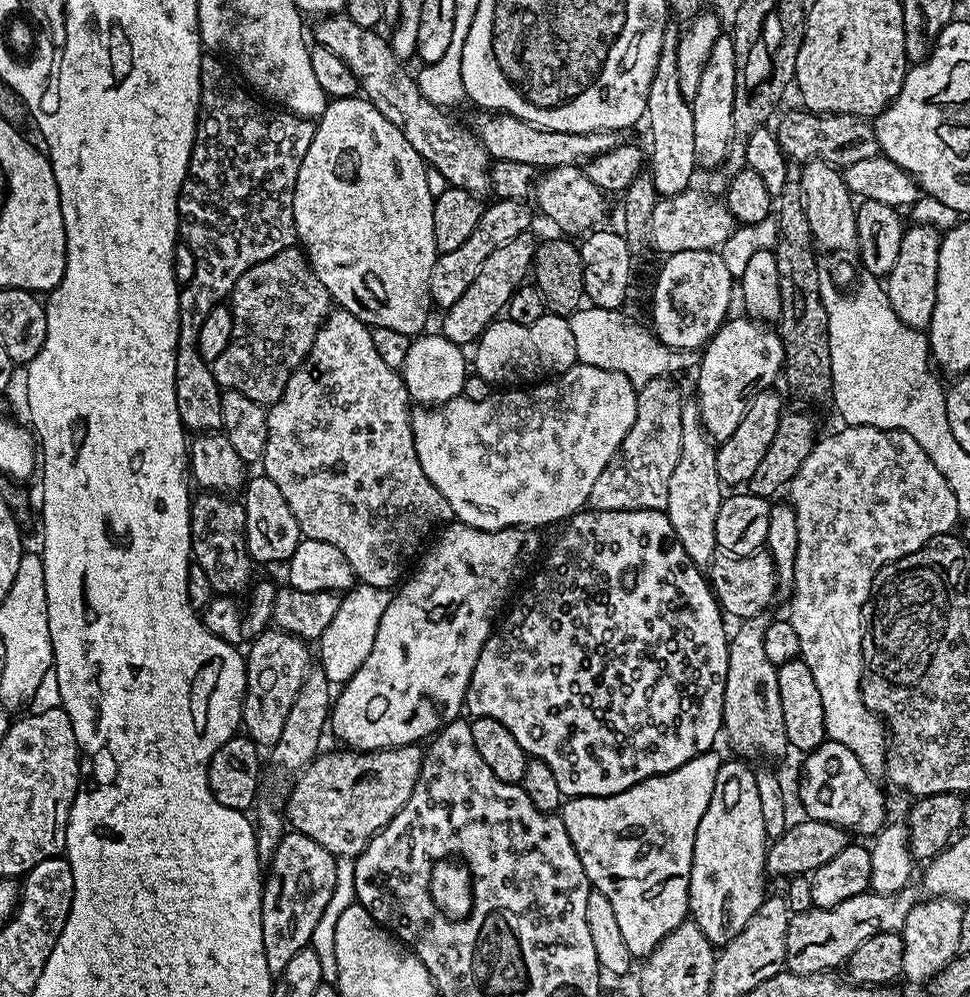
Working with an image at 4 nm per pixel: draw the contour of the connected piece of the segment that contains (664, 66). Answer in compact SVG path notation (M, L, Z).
M669 26L664 31L658 66L650 81L646 125L652 141L646 144L646 169L652 175L657 197L689 191L692 175L698 172L694 158L694 114L689 100L682 98L678 83L678 42L681 29Z

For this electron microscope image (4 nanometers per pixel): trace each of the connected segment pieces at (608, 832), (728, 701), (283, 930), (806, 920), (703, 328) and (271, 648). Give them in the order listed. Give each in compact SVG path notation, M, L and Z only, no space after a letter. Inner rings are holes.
M715 751L703 752L673 772L651 776L618 794L573 796L563 801L566 834L570 834L570 842L574 842L578 862L582 862L582 870L586 870L589 885L606 894L618 917L618 930L622 930L626 950L630 950L633 958L648 956L670 930L689 919L688 891L694 838L698 834L698 822L702 822L702 814L706 814L706 806L710 806L710 794L714 794L714 778L718 778L722 763L721 757L716 755Z
M761 614L758 616L751 616L749 620L740 620L737 623L735 632L731 633L728 641L728 669L726 670L726 686L724 687L724 722L722 725L723 735L728 735L728 740L732 743L733 753L739 754L744 758L752 758L748 756L784 756L790 752L790 745L786 738L786 722L782 722L782 698L778 694L778 674L776 673L777 665L770 662L770 658L766 658L766 649L764 647L764 639L766 638L766 626L768 625L769 617Z
M295 830L285 831L272 859L266 868L266 875L262 880L262 946L266 950L266 966L272 977L282 974L286 966L298 954L298 950L309 947L312 943L314 928L318 920L326 911L335 888L335 866L337 857L326 850L326 846L318 846L314 838L306 838L306 834Z
M909 886L892 896L866 891L833 908L813 906L808 912L793 915L786 930L786 968L798 974L826 972L839 969L866 938L883 932L899 933L910 910L918 902L915 887Z
M682 250L673 252L660 268L656 276L656 285L652 288L652 324L651 331L666 346L681 350L700 350L712 339L729 315L728 307L734 300L734 279L716 250Z
M275 626L265 628L251 644L252 649L246 652L248 673L242 728L257 746L271 746L282 734L290 706L294 706L294 698L298 698L298 690L302 690L302 682L310 671L314 656L308 653L309 645L305 641Z

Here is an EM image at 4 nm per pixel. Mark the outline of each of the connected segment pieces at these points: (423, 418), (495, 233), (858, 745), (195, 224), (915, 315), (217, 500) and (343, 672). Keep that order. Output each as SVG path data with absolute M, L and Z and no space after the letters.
M575 363L559 376L549 379L547 382L540 382L531 390L496 390L491 396L482 402L470 402L459 395L456 399L438 404L435 406L420 406L412 414L412 433L414 434L414 450L418 454L418 462L422 462L422 471L430 482L450 502L455 519L462 524L469 524L478 530L490 530L497 532L503 528L533 528L543 529L543 524L556 524L567 521L576 515L587 505L590 490L594 490L594 482L598 482L598 474L606 470L610 458L622 446L622 438L630 434L630 426L634 426L634 414L636 413L637 388L614 370L602 370L598 366Z
M497 199L495 203L489 208L487 205L481 211L478 226L474 226L470 238L466 238L466 242L462 242L458 250L441 252L437 255L434 270L430 270L430 286L428 287L433 305L437 309L447 310L450 306L454 306L454 302L458 302L458 298L462 298L462 293L470 287L470 282L474 282L478 270L482 270L482 262L486 262L486 258L494 254L498 246L506 246L510 238L518 238L518 234L529 231L528 223L531 222L532 216L528 213L529 205L525 201Z
M851 426L841 427L841 432L833 436L821 435L810 454L806 454L806 462L794 474L790 485L790 503L798 518L798 554L794 558L794 578L790 595L792 595L792 609L786 612L786 618L794 626L798 634L798 646L800 647L799 659L810 666L810 674L814 674L814 682L818 685L818 695L822 698L822 714L824 715L824 731L827 739L846 746L862 762L862 766L874 778L880 778L886 772L886 753L890 747L889 737L886 735L886 725L876 713L866 706L864 695L860 689L860 679L864 677L864 629L866 627L866 609L870 604L872 589L868 586L868 580L874 582L878 570L882 570L884 564L892 564L895 560L901 560L900 552L904 552L904 520L920 520L920 460L924 460L926 450L910 438L910 434L899 432L899 430L886 430L874 426Z
M204 54L200 57L202 111L200 123L196 125L196 145L192 147L190 166L178 198L180 240L193 251L196 259L194 276L180 289L178 346L174 358L178 414L188 430L223 429L220 397L222 389L214 378L212 365L206 362L206 358L202 358L202 350L198 346L198 330L202 330L202 322L206 322L206 314L210 314L216 304L229 299L232 287L236 285L238 278L242 278L242 274L246 274L246 270L250 270L250 266L297 243L292 209L295 180L316 130L316 124L309 117L295 116L293 112L261 102L255 95L248 96L249 89L239 88L236 85L237 77L232 77L224 69L223 63L225 61L216 54Z
M911 225L904 231L901 249L894 269L885 281L885 292L890 306L906 325L921 330L927 329L933 316L934 302L937 300L937 266L940 232L931 226Z
M204 490L192 496L192 560L202 566L210 578L213 593L239 597L240 591L253 583L254 561L246 546L246 510L239 499L231 500L231 495L215 490Z
M359 583L341 599L338 613L334 614L333 621L318 641L318 662L329 683L343 685L362 666L366 655L373 649L378 623L381 622L382 614L386 612L392 598L393 593L389 589Z

